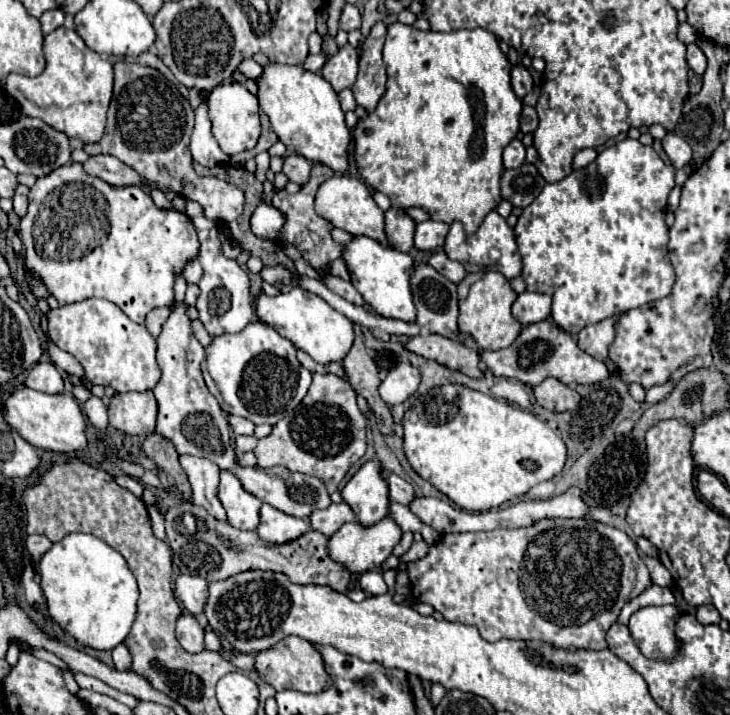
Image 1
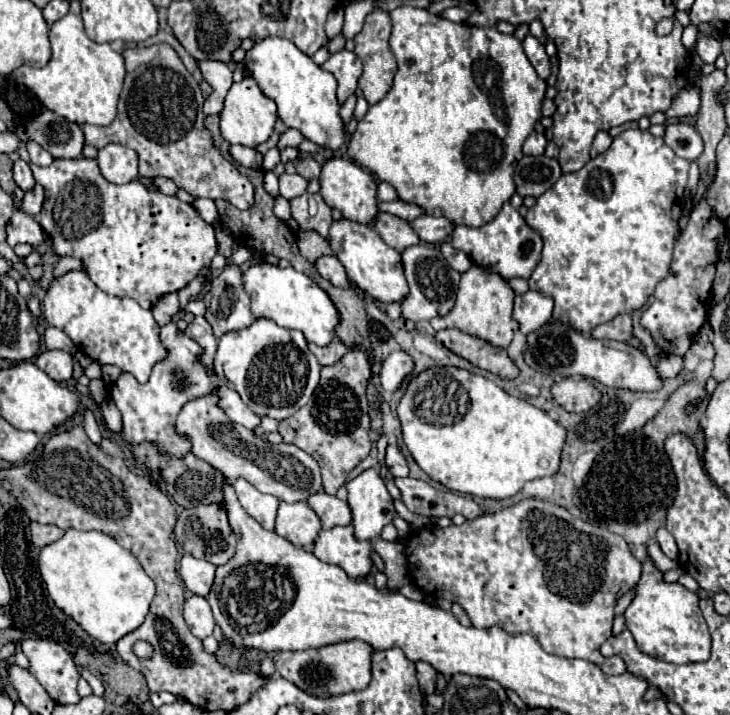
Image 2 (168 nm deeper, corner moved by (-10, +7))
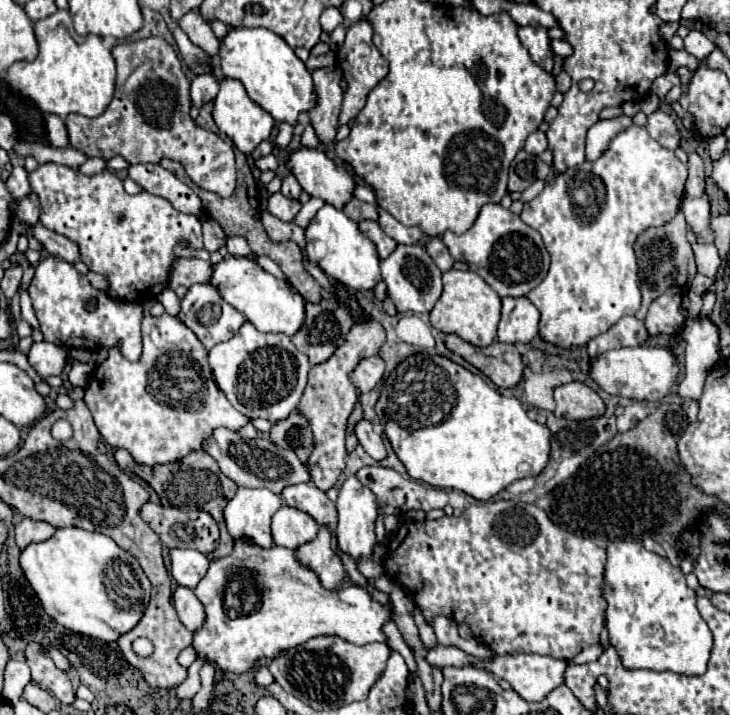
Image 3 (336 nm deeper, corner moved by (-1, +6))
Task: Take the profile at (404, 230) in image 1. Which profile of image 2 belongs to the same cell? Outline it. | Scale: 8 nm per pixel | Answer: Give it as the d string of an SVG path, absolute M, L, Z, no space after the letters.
M381 212L377 216L377 222L375 222L373 230L385 240L387 246L391 246L391 248L395 248L399 252L403 252L409 246L421 244L421 240L415 234L411 222L399 218L395 214L389 214L389 212Z

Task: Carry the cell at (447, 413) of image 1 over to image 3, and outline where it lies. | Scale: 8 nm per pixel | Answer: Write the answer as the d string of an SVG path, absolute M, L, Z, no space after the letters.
M414 353L398 363L384 379L380 399L374 409L380 421L386 421L384 433L412 479L440 489L458 489L478 501L494 497L516 479L540 475L548 463L548 427L532 421L516 397L500 395L480 375L442 355Z

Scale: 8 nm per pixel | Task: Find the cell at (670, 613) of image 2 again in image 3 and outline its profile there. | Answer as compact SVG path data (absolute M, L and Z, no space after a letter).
M614 541L606 547L602 591L602 597L606 599L604 621L610 635L610 645L618 651L624 669L672 671L688 677L706 673L714 639L712 631L696 609L696 593L686 585L686 577L680 567L674 567L666 557L646 551L638 541Z

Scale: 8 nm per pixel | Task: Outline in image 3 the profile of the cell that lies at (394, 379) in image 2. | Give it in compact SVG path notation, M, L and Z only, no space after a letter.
M374 355L374 357L362 359L354 367L354 371L350 373L350 381L360 393L366 393L374 389L374 385L382 379L382 375L384 375L384 361L378 355Z

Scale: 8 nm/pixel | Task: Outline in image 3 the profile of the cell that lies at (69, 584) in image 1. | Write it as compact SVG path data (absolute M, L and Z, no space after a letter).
M80 527L56 529L50 539L30 543L20 553L20 567L42 609L58 625L110 643L138 625L152 593L152 585L132 553L118 547L114 539Z

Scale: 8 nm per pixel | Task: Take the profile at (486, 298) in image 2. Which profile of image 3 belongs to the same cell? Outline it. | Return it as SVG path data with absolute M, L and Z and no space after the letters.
M450 269L442 273L442 295L434 309L430 311L430 323L442 333L456 333L464 341L486 347L496 341L496 327L500 321L500 297L478 277L474 271L456 271Z

